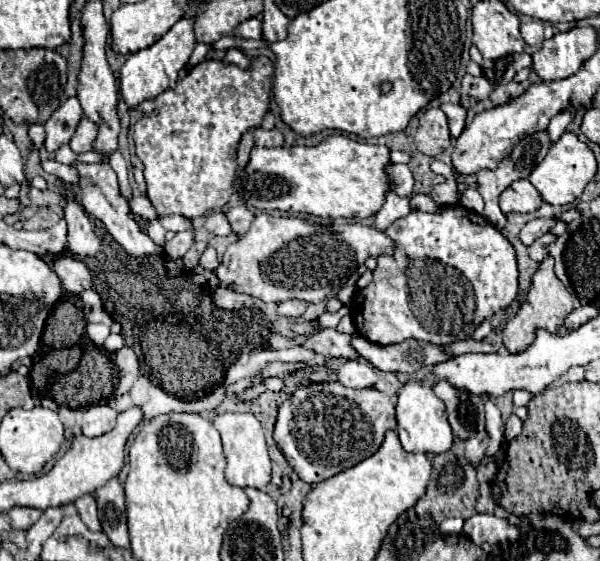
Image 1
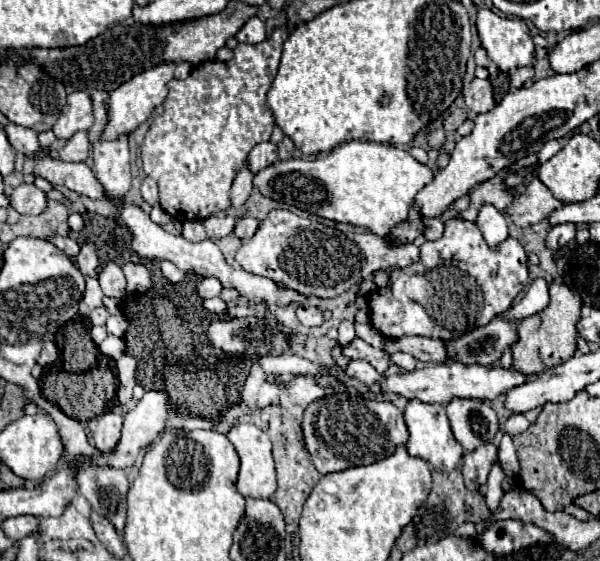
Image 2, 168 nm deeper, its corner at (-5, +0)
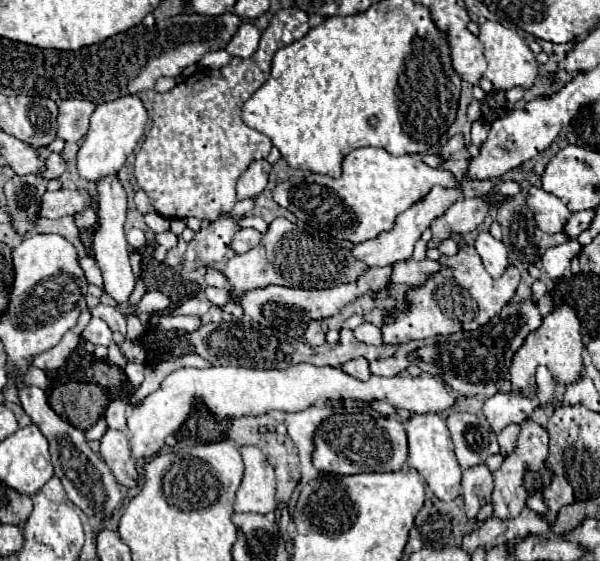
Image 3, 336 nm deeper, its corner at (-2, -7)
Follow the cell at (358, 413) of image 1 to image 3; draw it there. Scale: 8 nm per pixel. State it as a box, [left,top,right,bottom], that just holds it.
[313,413,407,473]

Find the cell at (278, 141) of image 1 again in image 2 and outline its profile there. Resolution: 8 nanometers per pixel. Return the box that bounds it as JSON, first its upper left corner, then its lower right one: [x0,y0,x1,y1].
[248,140,278,172]

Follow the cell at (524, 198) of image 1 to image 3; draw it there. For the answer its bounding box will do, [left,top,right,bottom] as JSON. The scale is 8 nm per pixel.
[527,187,571,233]

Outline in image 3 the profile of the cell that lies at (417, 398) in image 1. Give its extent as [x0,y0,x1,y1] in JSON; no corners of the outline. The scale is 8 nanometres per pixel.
[407,413,461,503]

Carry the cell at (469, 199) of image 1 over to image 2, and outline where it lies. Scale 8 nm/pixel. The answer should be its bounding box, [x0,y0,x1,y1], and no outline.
[476,204,508,248]

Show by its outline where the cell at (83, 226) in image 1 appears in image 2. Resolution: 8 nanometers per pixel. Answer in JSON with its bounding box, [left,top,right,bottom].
[76,242,98,276]

